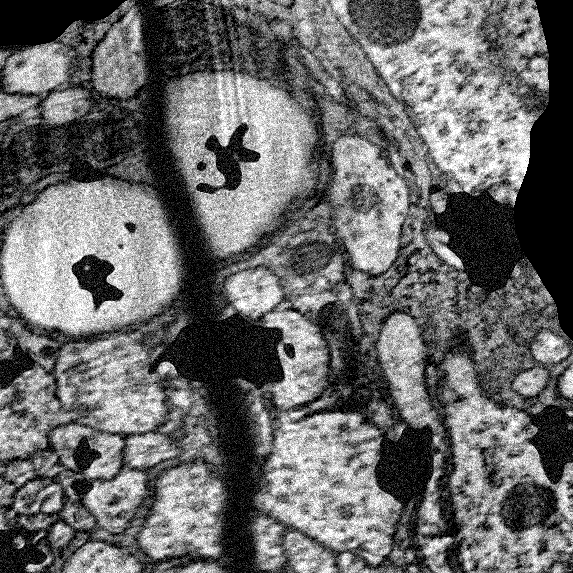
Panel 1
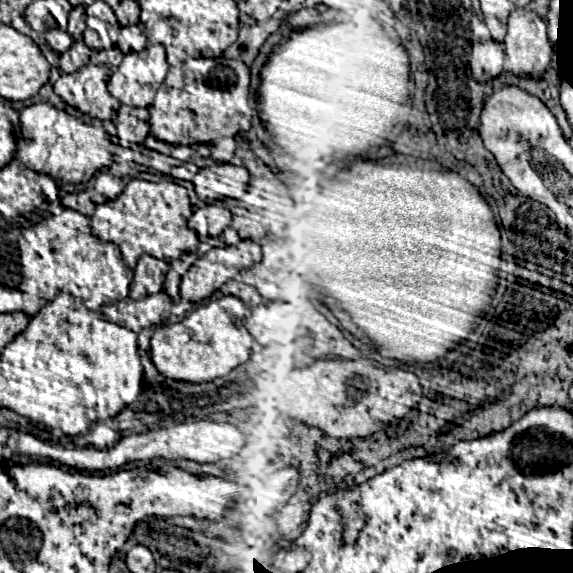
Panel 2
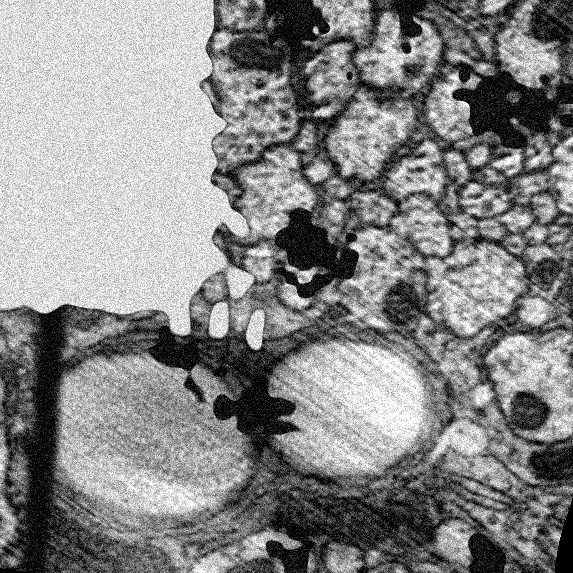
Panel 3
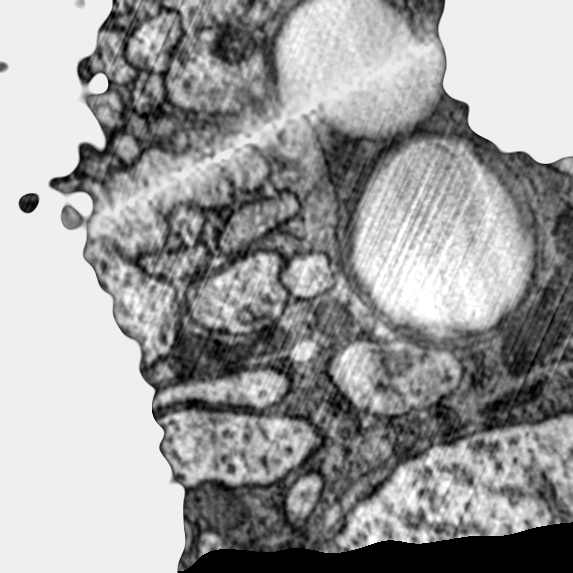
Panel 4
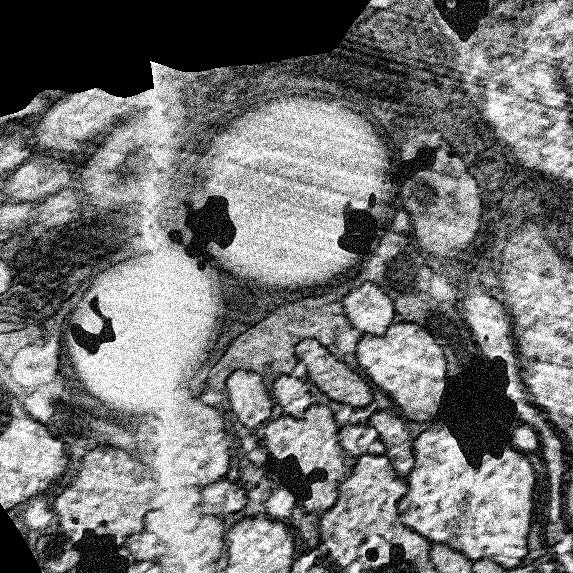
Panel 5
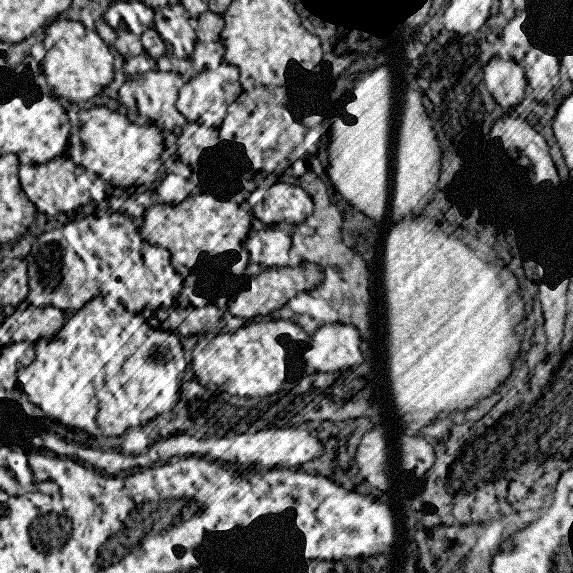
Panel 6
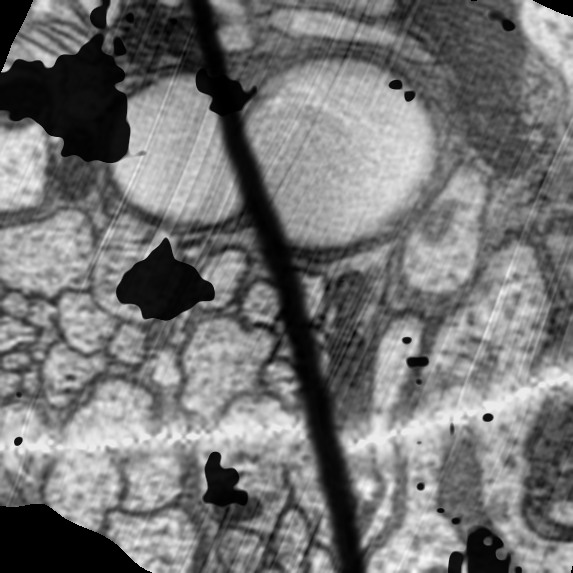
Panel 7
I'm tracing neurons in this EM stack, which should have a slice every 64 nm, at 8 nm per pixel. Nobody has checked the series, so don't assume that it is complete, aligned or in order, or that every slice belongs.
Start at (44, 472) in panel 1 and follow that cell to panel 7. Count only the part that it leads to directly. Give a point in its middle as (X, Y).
(43, 314)

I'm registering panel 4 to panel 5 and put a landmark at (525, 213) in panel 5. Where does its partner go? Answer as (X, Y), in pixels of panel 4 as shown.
(355, 452)

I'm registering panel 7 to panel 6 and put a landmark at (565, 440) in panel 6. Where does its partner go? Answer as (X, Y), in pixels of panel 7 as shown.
(496, 50)

